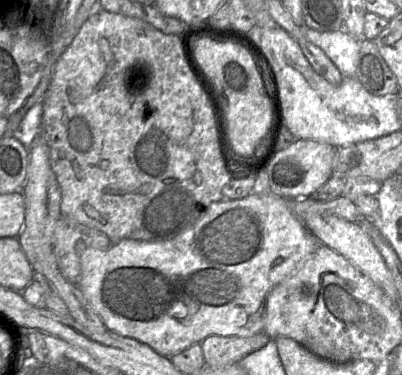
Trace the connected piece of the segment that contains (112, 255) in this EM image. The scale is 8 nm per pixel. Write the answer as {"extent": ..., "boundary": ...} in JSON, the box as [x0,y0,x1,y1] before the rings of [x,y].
{"extent":[77,193,320,359],"boundary":[[[272,193],[250,194],[243,199],[223,199],[213,202],[206,209],[204,215],[195,223],[168,240],[138,241],[122,239],[117,243],[111,244],[105,250],[82,247],[80,251],[81,275],[77,286],[95,313],[101,318],[108,331],[135,339],[148,345],[159,355],[170,359],[192,345],[201,345],[201,342],[209,336],[250,337],[263,332],[265,304],[268,294],[276,285],[291,276],[320,244],[318,239],[291,211],[289,200],[275,196]]]}

